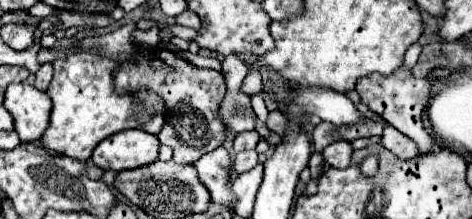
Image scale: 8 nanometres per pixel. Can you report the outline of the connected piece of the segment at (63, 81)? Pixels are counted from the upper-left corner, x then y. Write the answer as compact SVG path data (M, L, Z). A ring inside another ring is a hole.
M72 53L64 59L54 59L52 67L54 77L46 91L52 99L50 123L40 139L48 151L88 161L94 147L118 131L144 129L154 135L160 133L160 125L164 125L164 103L154 93L116 95L110 77L112 61L96 53Z

